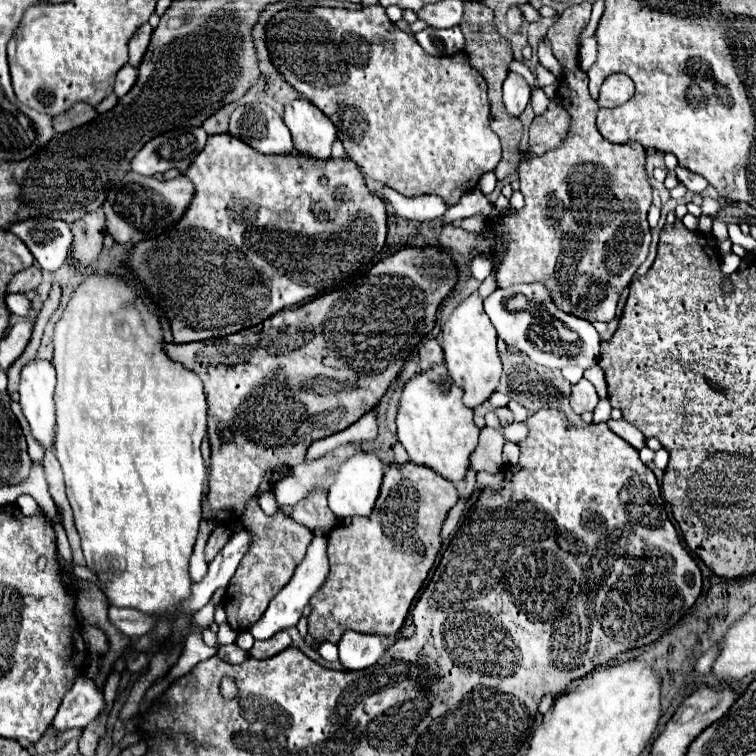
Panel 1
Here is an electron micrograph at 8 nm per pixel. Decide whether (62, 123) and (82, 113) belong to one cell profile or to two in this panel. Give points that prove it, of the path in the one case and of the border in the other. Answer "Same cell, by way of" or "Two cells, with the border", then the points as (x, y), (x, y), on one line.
Same cell, by way of (72, 116)

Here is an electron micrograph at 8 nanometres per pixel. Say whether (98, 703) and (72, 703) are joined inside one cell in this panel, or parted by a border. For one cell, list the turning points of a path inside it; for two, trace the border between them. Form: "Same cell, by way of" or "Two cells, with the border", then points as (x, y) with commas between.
Same cell, by way of (93, 706)

